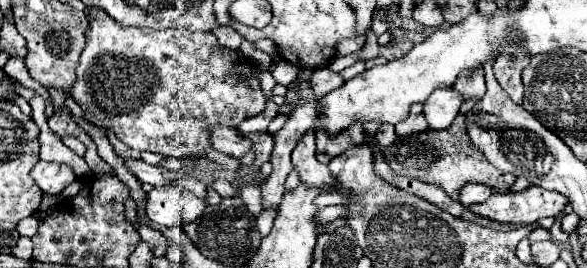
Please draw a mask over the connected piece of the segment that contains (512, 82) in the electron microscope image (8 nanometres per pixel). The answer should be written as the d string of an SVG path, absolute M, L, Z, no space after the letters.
M501 55L501 59L497 59L493 65L493 71L495 71L499 85L511 97L511 101L519 103L519 105L523 101L521 71L527 65L529 65L529 55Z

